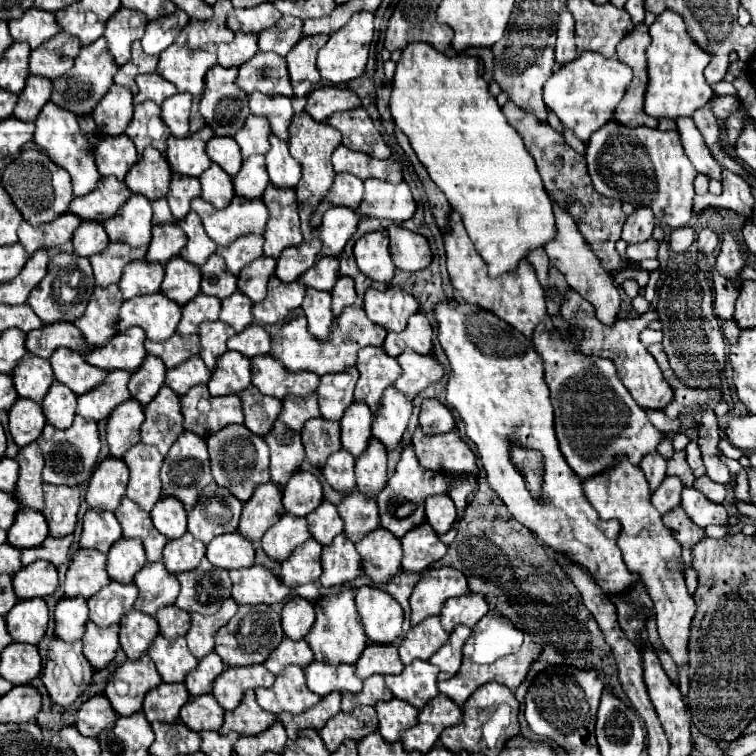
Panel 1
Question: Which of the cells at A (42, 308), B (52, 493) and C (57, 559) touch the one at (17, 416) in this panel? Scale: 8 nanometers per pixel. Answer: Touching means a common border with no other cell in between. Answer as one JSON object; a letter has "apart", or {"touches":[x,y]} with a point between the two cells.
{"A":"apart","B":"apart","C":"apart"}

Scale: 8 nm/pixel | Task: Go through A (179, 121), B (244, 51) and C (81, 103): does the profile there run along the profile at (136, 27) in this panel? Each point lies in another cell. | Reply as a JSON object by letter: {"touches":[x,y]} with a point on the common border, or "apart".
{"A":"apart","B":"apart","C":{"touches":[109,52]}}

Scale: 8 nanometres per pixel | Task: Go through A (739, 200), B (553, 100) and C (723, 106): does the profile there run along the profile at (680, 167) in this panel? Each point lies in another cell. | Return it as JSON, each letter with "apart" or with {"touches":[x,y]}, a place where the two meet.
{"A":{"touches":[692,205]},"B":{"touches":[598,129]},"C":"apart"}

